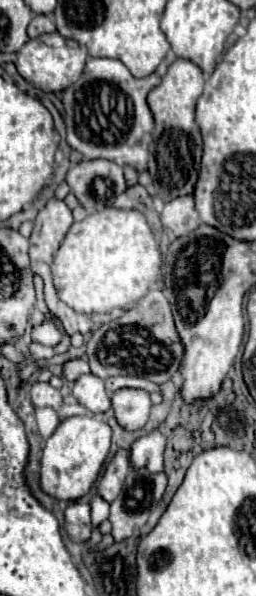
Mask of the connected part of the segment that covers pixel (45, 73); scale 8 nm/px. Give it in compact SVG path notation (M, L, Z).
M48 33L40 35L36 39L30 39L20 51L16 59L16 69L18 73L32 83L34 87L42 91L64 91L68 89L74 81L78 81L84 63L86 63L86 47L74 39L64 39L60 33Z

